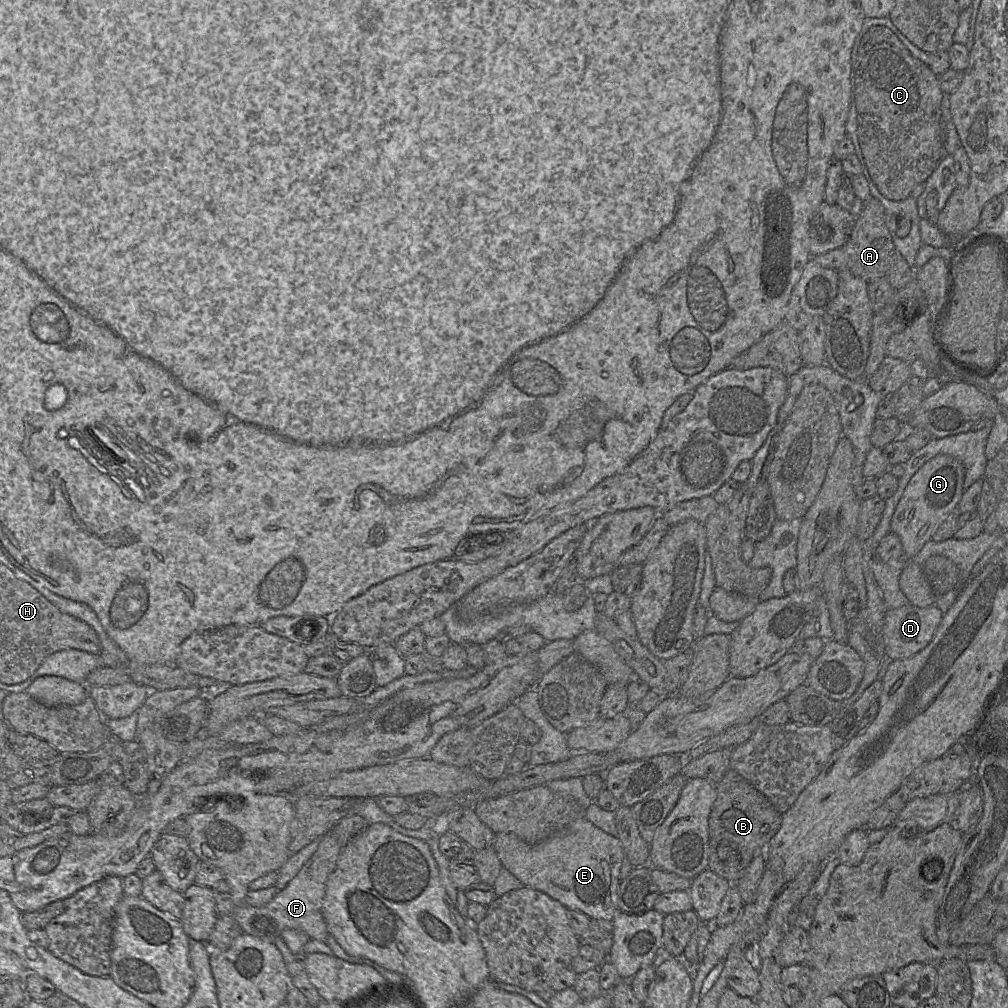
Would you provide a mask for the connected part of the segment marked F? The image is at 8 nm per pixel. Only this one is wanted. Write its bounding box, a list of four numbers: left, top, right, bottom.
[215,832,341,942]

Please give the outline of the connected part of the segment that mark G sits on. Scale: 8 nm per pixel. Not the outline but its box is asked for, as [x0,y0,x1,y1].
[890,454,965,558]

